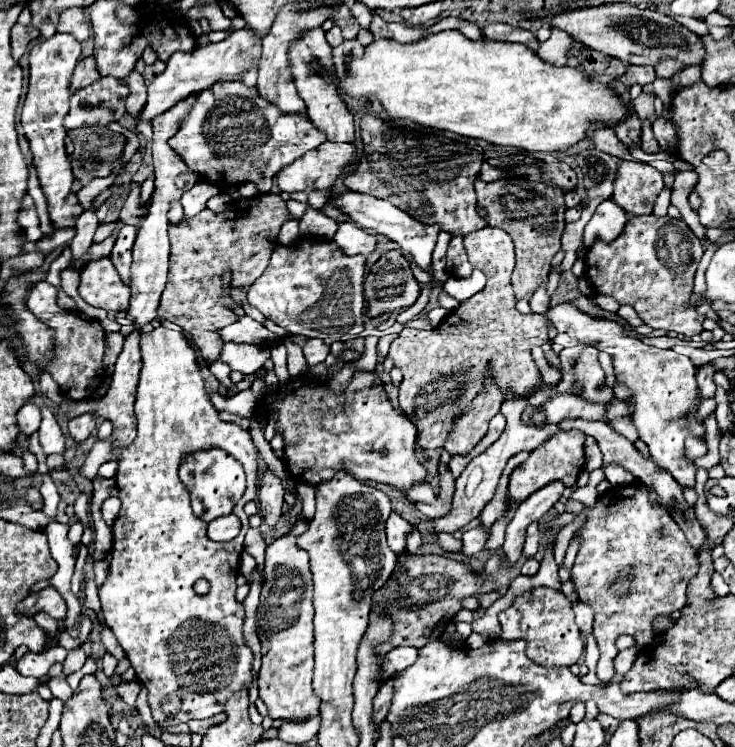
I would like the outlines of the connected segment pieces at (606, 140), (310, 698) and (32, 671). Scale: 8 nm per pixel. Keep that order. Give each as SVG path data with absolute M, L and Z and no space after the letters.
M598 128L592 134L592 140L600 152L616 156L620 160L634 160L630 150L614 136L614 128Z
M300 516L288 536L266 548L266 582L260 592L256 632L262 642L262 668L258 676L260 698L268 706L270 718L310 718L319 714L320 700L312 690L314 636L312 636L312 572L308 554L296 546L296 538L306 532L308 522Z
M54 646L54 648L48 648L44 652L28 652L24 654L18 662L16 662L16 670L22 674L22 676L34 676L34 678L40 678L40 676L46 676L48 674L48 668L54 664L54 662L64 662L66 658L66 650L62 646Z

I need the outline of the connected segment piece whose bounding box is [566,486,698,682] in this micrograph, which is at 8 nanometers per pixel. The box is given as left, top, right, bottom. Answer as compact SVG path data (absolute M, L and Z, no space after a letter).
M620 486L612 488L606 494L598 496L598 502L594 508L586 508L584 504L576 500L568 500L566 510L578 516L582 508L588 512L586 524L580 528L582 546L576 556L576 562L572 566L572 580L576 584L576 592L582 602L594 608L594 638L600 648L600 660L596 668L596 676L602 682L610 682L616 674L614 670L614 658L618 654L616 638L620 634L634 636L636 644L640 648L648 646L650 640L654 640L652 620L656 616L672 614L674 610L684 608L686 604L686 586L690 578L698 572L698 552L688 544L684 532L678 528L678 524L670 518L670 514L662 506L652 506L648 500L648 488L646 486Z

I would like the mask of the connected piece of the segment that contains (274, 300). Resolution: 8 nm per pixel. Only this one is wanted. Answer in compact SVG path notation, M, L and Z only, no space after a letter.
M300 238L294 246L280 244L274 250L264 274L250 286L248 302L294 336L320 338L326 344L352 340L364 330L364 272L366 258L342 254L332 240Z

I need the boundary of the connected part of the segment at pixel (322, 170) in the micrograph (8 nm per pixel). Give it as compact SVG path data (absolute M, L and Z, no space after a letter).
M326 140L318 148L306 152L278 174L280 190L310 192L314 188L332 188L336 178L354 160L354 144Z

